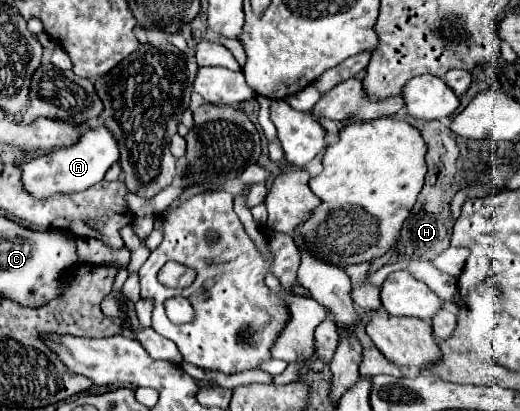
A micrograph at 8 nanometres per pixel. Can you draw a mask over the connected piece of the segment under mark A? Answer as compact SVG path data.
M96 126L82 134L82 138L68 148L54 150L46 156L32 158L30 162L22 164L22 182L28 192L32 192L36 198L48 198L56 192L82 192L98 182L102 182L104 172L118 162L120 152L116 146L116 140L112 132L106 126Z

